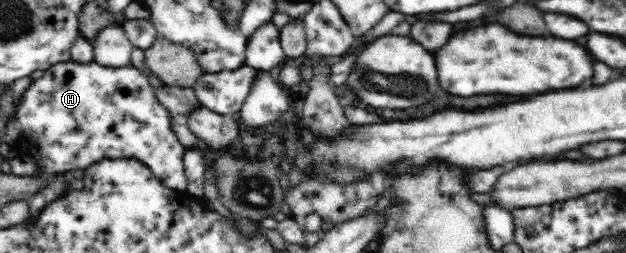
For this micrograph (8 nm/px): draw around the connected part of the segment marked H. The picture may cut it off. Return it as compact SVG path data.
M73 60L52 64L52 67L44 71L44 75L42 75L40 79L33 81L23 93L20 103L18 104L18 111L16 111L16 119L18 119L18 123L20 123L20 129L22 129L24 137L34 145L34 153L32 153L32 155L36 157L36 161L40 161L40 165L42 165L40 169L42 169L44 175L50 175L50 173L64 173L64 171L71 172L74 171L74 169L78 169L78 167L86 169L92 164L100 162L102 159L136 158L139 159L140 162L144 162L167 188L186 192L188 182L183 166L184 145L180 143L178 136L170 130L171 116L171 113L166 110L166 108L162 107L160 102L158 102L158 98L154 96L152 86L150 86L148 82L146 73L142 73L140 69L136 69L132 65L121 68L111 68L102 66L102 64L96 62L76 63Z

